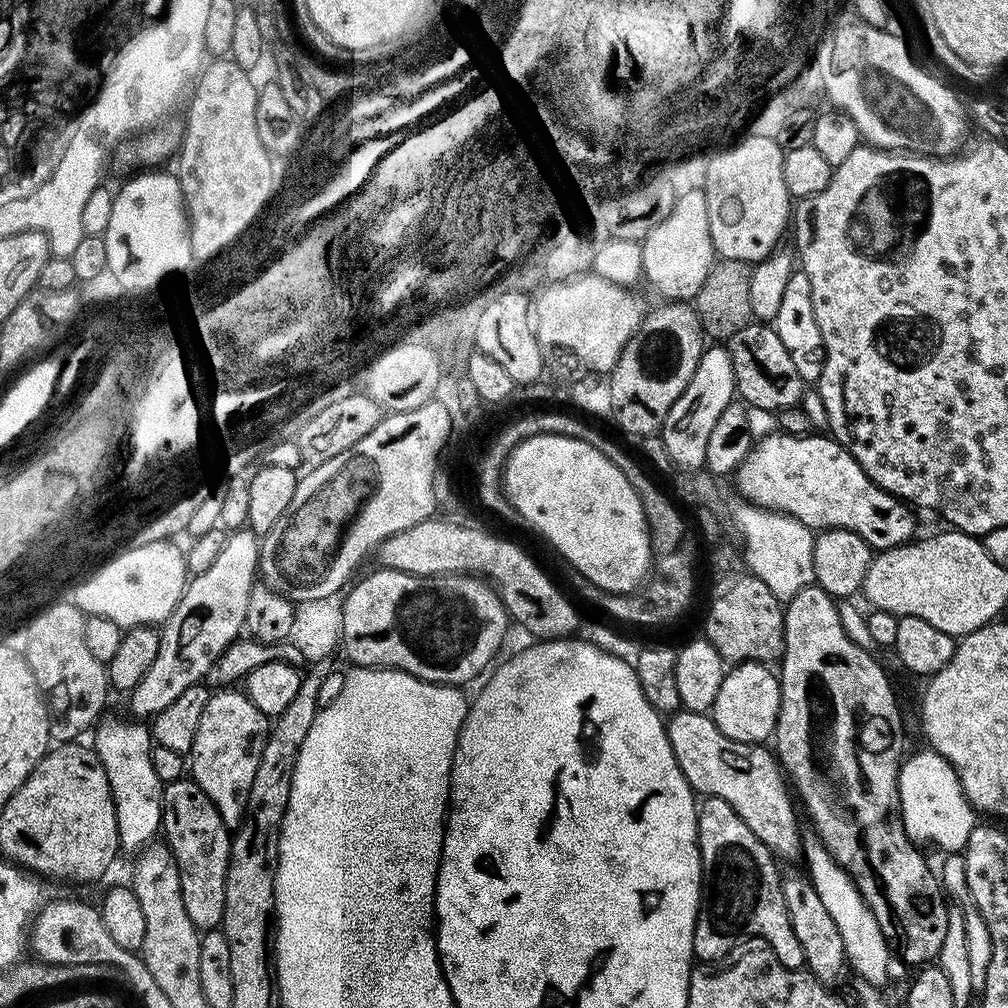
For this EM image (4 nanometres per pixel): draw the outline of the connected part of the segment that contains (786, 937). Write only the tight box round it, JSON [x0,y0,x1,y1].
[693,796,804,968]

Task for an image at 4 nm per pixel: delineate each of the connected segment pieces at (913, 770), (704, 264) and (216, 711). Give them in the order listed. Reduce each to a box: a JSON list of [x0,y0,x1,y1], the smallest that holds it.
[[900,750,978,853],[641,202,714,302],[190,687,269,830]]

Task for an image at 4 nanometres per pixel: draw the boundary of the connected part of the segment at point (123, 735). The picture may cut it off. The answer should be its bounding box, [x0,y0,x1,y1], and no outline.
[94,718,164,854]

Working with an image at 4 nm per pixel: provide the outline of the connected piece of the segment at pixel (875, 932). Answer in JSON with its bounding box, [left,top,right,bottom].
[802,842,892,989]

